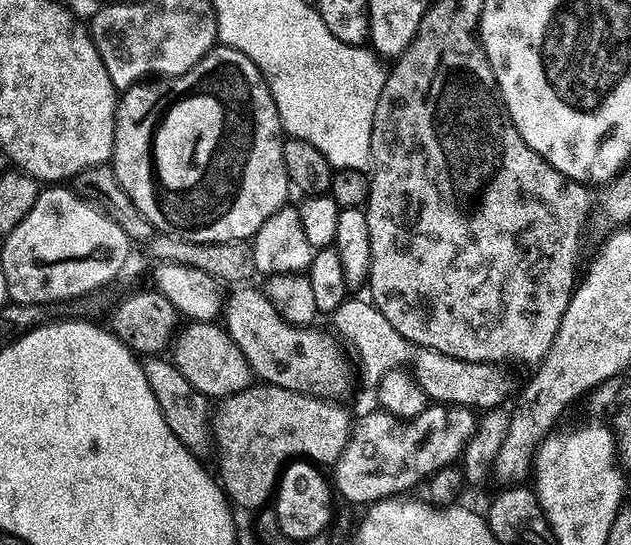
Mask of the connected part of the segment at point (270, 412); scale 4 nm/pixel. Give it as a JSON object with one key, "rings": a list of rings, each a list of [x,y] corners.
{"rings":[[[252,385],[222,400],[213,411],[213,443],[217,451],[219,447],[217,473],[228,500],[236,508],[262,508],[272,498],[280,474],[292,457],[334,465],[353,426],[353,415],[351,419],[339,403],[270,385]]]}

